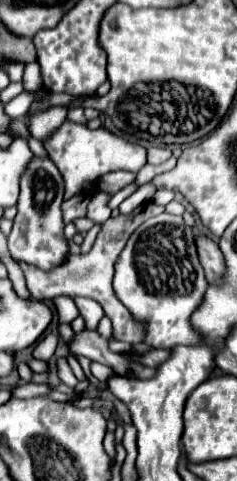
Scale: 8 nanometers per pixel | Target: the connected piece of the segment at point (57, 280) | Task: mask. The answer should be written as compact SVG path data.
M143 202L139 208L135 208L131 214L123 216L119 214L117 218L109 218L103 226L101 226L101 232L97 234L95 238L95 244L93 248L87 252L87 254L71 254L69 260L65 260L65 264L61 268L55 268L53 272L41 272L39 268L33 268L31 264L25 264L25 262L19 262L23 274L25 274L25 280L27 280L27 288L29 292L33 294L33 298L55 298L55 296L89 296L93 300L97 300L105 314L111 318L111 324L113 324L113 338L119 340L119 342L141 342L145 332L143 332L143 326L137 324L131 316L129 316L129 310L117 300L115 292L113 292L113 264L117 260L117 256L121 254L121 248L125 248L125 242L129 240L129 236L133 234L133 230L145 222L147 218L155 216L155 214L161 214L165 208L163 206L157 206L155 202L149 204L149 202Z

